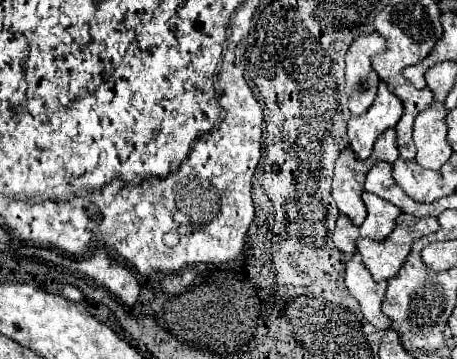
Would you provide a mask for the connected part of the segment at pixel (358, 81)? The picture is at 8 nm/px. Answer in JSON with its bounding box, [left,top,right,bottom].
[346,33,386,115]

